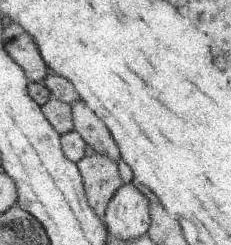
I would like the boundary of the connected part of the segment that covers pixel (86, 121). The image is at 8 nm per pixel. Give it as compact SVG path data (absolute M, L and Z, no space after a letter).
M82 99L71 104L71 110L73 130L82 136L82 140L88 146L94 148L94 152L100 152L117 163L121 158L120 150L118 150L116 142L112 140L110 132L106 130L104 122L92 112L92 109L86 106Z

